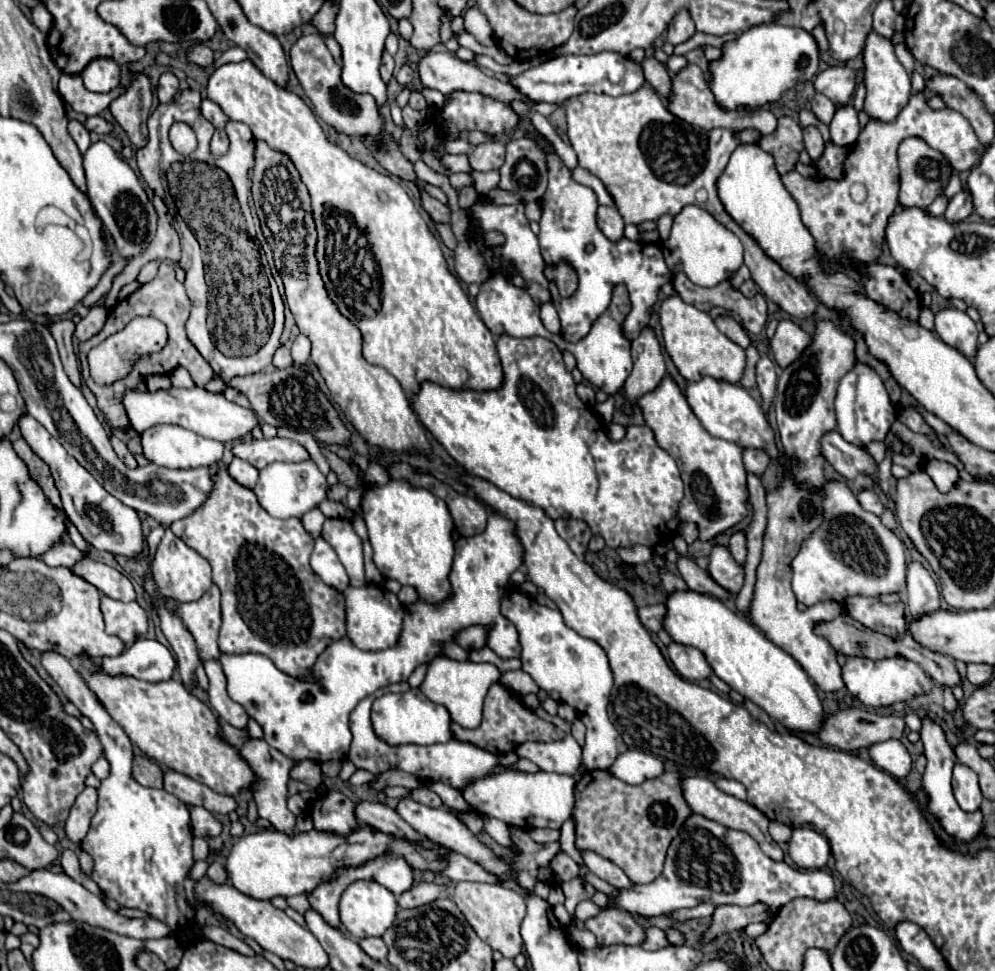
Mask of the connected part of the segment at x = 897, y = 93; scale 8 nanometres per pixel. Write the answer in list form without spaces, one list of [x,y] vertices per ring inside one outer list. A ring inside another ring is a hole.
[[[872,31],[868,35],[866,47],[864,47],[864,65],[866,65],[864,111],[870,115],[870,119],[878,119],[878,121],[886,121],[886,123],[894,121],[910,99],[910,77],[908,77],[906,69],[902,67],[902,63],[898,61],[890,39],[884,39]]]

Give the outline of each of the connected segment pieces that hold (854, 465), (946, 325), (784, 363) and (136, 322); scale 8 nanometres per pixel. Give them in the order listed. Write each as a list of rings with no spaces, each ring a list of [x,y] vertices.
[[[838,431],[824,433],[820,449],[844,479],[854,479],[860,473],[878,473],[878,463],[874,457],[866,449],[844,441]]]
[[[948,307],[936,313],[936,333],[946,345],[952,345],[968,359],[976,357],[978,329],[976,323],[964,311]]]
[[[782,319],[774,337],[770,339],[770,349],[776,363],[784,369],[800,357],[800,353],[810,345],[810,335],[792,319]]]
[[[136,317],[132,319],[122,331],[110,335],[108,339],[104,339],[100,345],[96,345],[90,353],[88,353],[88,363],[92,367],[92,379],[98,385],[114,385],[116,381],[124,379],[132,367],[136,365],[136,361],[148,353],[156,353],[166,345],[166,327],[162,321],[152,319],[152,317]]]

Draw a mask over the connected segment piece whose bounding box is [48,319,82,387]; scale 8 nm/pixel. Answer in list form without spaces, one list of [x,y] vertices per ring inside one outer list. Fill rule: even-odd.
[[[62,319],[62,321],[54,321],[48,325],[52,337],[56,339],[58,343],[58,351],[60,351],[60,359],[64,363],[64,371],[68,375],[68,379],[80,387],[82,383],[82,375],[80,375],[80,369],[78,369],[78,359],[74,355],[74,349],[72,349],[72,335],[74,335],[74,323],[70,319]]]

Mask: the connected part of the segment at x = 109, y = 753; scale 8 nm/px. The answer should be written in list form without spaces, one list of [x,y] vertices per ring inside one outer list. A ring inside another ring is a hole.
[[[48,651],[40,653],[40,661],[64,695],[94,723],[104,747],[104,757],[110,763],[110,775],[102,779],[98,787],[98,811],[92,817],[88,835],[80,841],[82,851],[94,859],[92,879],[106,897],[124,907],[140,909],[150,917],[164,921],[174,931],[192,927],[196,923],[196,911],[188,903],[182,885],[184,875],[194,865],[188,807],[170,793],[144,787],[132,779],[134,755],[128,735],[86,687],[70,659],[56,651]]]

